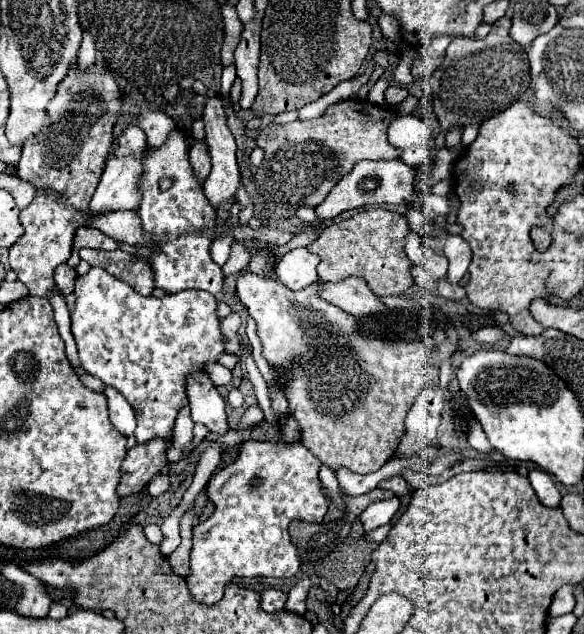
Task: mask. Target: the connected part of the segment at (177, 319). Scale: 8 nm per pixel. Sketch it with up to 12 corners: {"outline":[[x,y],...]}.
{"outline":[[77,276],[81,366],[169,438],[185,376],[223,354],[215,296]]}

